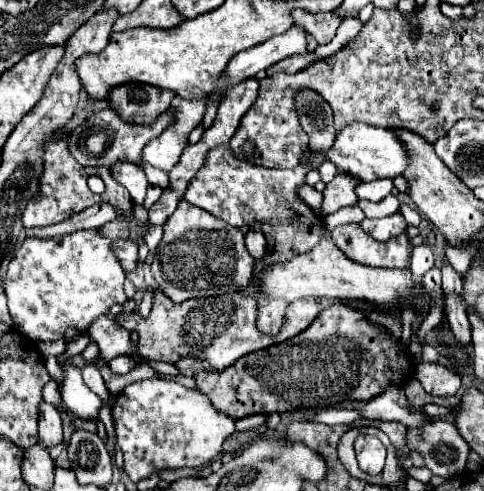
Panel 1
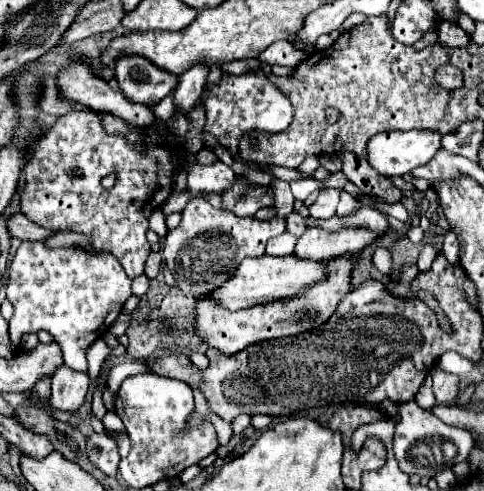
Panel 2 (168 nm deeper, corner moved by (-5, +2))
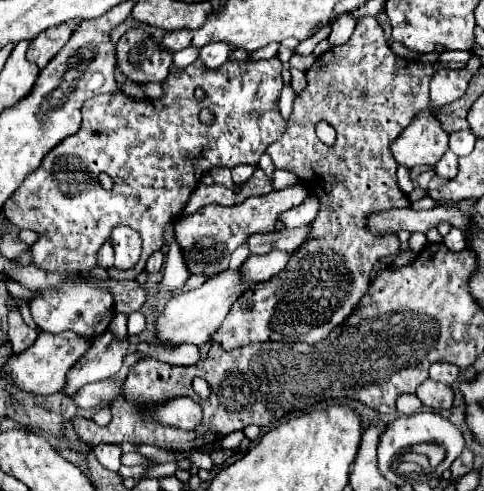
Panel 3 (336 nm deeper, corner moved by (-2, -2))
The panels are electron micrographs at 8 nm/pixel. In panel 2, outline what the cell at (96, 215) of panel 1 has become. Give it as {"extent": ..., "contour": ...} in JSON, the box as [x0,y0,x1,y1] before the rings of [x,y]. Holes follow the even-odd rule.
{"extent":[8,212,52,240],"contour":[[[14,212],[8,218],[8,234],[12,238],[20,238],[20,240],[44,240],[44,238],[52,236],[50,232],[46,232],[38,224],[30,222],[22,212]]]}

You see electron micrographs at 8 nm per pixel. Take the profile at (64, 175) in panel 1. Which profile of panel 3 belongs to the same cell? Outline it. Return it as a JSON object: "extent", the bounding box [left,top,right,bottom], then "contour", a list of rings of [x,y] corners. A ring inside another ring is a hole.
{"extent":[3,58,287,280],"contour":[[[279,58],[261,60],[261,62],[227,62],[227,64],[219,66],[217,70],[205,70],[205,68],[201,66],[201,62],[197,60],[197,62],[193,62],[191,66],[187,66],[181,74],[177,74],[177,72],[171,68],[171,74],[169,74],[167,80],[161,84],[161,86],[163,86],[163,92],[165,92],[165,98],[161,98],[161,100],[139,102],[139,100],[133,100],[133,98],[127,96],[127,94],[97,94],[97,96],[89,98],[89,100],[85,102],[85,106],[83,106],[85,112],[83,112],[83,120],[81,120],[79,132],[73,134],[73,136],[67,136],[67,140],[59,142],[59,144],[43,158],[43,164],[41,164],[35,172],[31,172],[31,174],[25,178],[25,182],[21,184],[21,188],[19,188],[19,190],[7,200],[7,204],[3,206],[3,212],[7,214],[7,218],[9,218],[9,222],[11,222],[13,226],[17,226],[17,228],[29,228],[29,230],[33,230],[33,232],[37,232],[37,234],[41,236],[41,238],[31,246],[31,254],[33,254],[35,266],[37,266],[37,268],[43,268],[45,272],[71,272],[71,274],[73,274],[73,272],[87,272],[87,270],[91,270],[91,268],[97,266],[97,250],[99,250],[101,244],[111,236],[111,230],[113,230],[115,226],[129,226],[129,228],[137,230],[139,236],[141,236],[141,240],[143,240],[141,258],[139,258],[139,262],[137,262],[135,268],[129,268],[129,270],[113,270],[113,268],[109,268],[109,272],[111,272],[111,276],[113,276],[115,280],[129,280],[129,278],[133,278],[133,272],[135,272],[135,276],[141,274],[143,268],[145,268],[147,258],[149,258],[155,250],[161,250],[161,246],[163,246],[163,228],[165,228],[169,222],[173,224],[173,222],[179,218],[179,214],[183,212],[185,202],[189,200],[189,196],[191,196],[195,184],[199,182],[199,178],[203,176],[203,172],[207,172],[207,170],[211,170],[211,168],[215,168],[215,166],[223,166],[223,168],[233,168],[233,166],[237,166],[237,164],[253,164],[253,166],[257,166],[257,162],[259,162],[261,154],[265,152],[265,148],[267,148],[269,144],[277,142],[277,140],[283,136],[283,132],[285,132],[285,128],[287,128],[287,122],[283,120],[283,116],[281,116],[281,112],[279,112],[279,96],[281,96],[281,88],[283,88],[281,70],[283,70],[283,66],[281,66]],[[197,86],[201,86],[201,88],[205,90],[205,98],[203,98],[203,100],[197,100],[197,98],[195,98],[195,88],[197,88]],[[203,108],[209,108],[209,110],[213,108],[213,112],[215,112],[215,122],[211,122],[211,124],[201,124],[201,122],[199,122],[199,112],[201,112]],[[101,172],[105,172],[105,174],[109,174],[109,176],[113,178],[113,188],[111,188],[111,190],[103,190],[103,188],[101,188],[101,184],[99,184],[99,180],[97,180],[97,176],[99,176]]]}

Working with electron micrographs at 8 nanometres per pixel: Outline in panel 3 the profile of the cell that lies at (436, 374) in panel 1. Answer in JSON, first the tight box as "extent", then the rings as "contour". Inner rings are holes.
{"extent":[417,380,453,410],"contour":[[[425,380],[417,388],[417,398],[423,402],[423,406],[433,408],[433,410],[451,410],[453,406],[451,386],[435,382],[435,380]]]}

